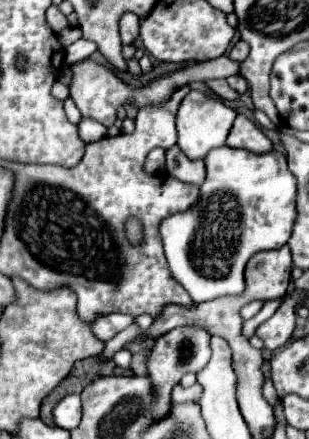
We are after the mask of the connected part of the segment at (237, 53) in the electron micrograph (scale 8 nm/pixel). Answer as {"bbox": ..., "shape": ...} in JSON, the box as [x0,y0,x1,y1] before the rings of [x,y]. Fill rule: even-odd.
{"bbox":[229,40,249,62],"shape":[[[239,40],[239,42],[233,46],[233,50],[229,52],[229,58],[235,60],[235,62],[243,62],[243,60],[247,58],[247,54],[249,54],[249,44],[243,42],[243,40]]]}

